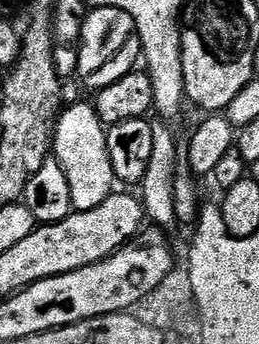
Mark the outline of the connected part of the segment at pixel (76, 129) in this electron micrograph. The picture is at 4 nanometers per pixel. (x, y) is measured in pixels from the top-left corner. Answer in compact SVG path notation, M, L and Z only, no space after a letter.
M92 103L72 106L69 104L56 121L51 152L54 154L54 160L62 167L62 171L66 171L66 179L70 183L70 199L75 212L95 209L114 193L112 185L117 184L117 179L111 167L107 135L108 129L100 122L95 104Z

